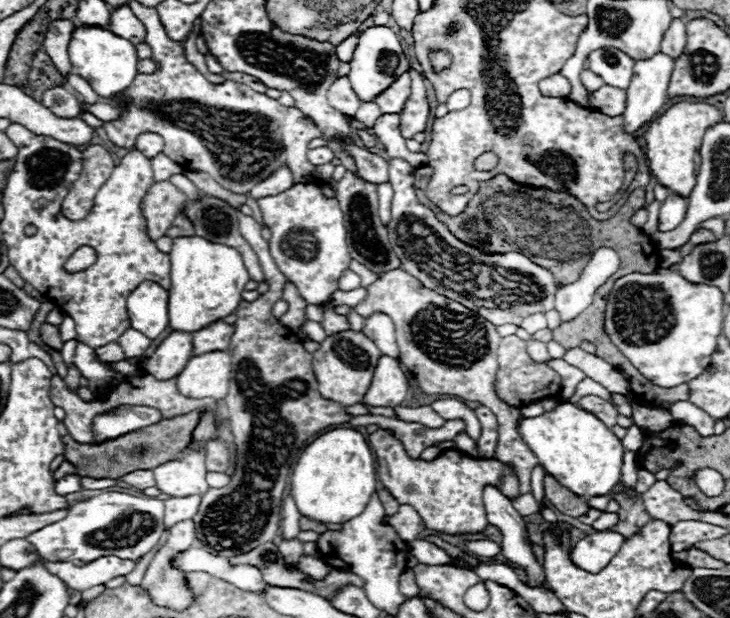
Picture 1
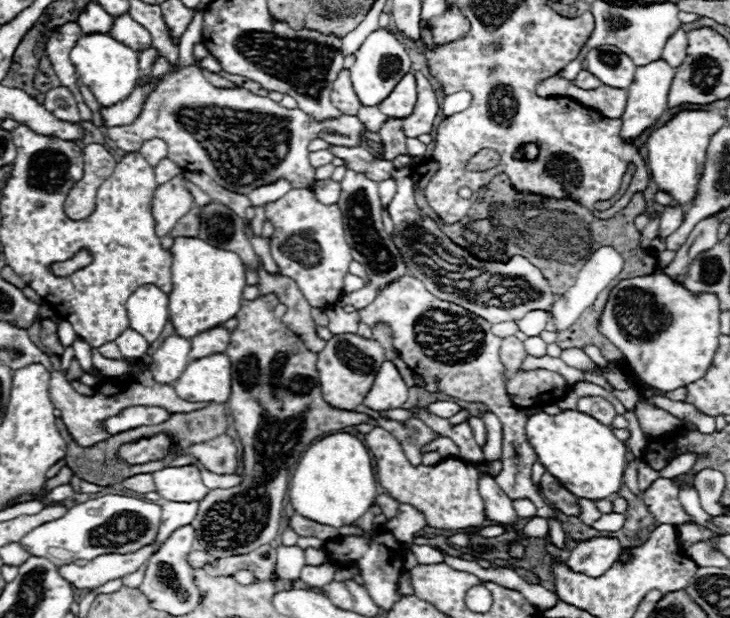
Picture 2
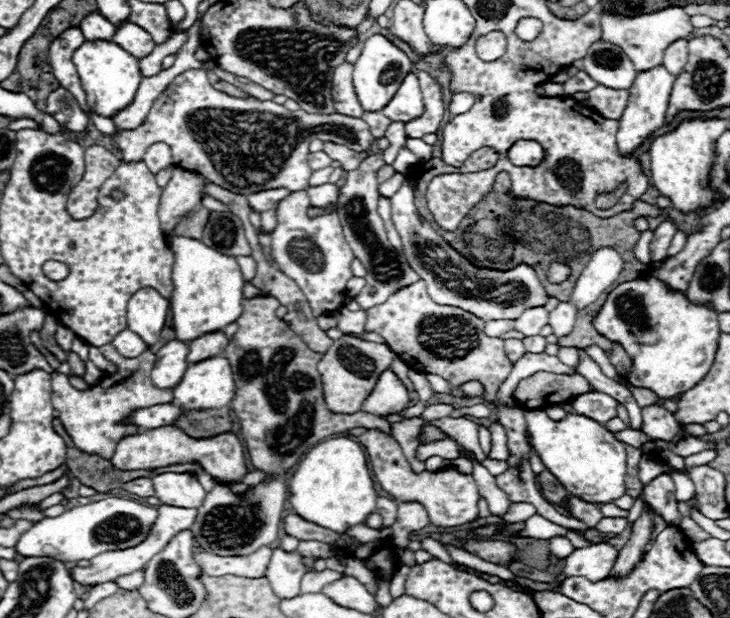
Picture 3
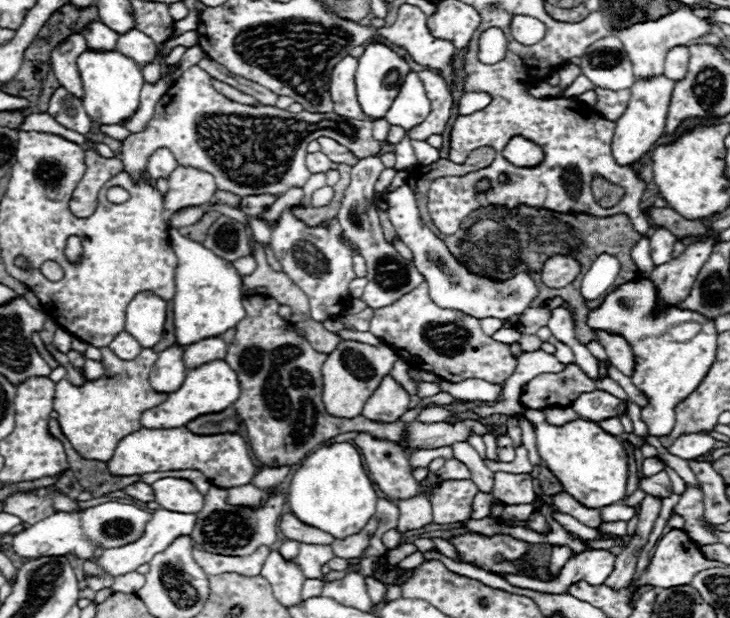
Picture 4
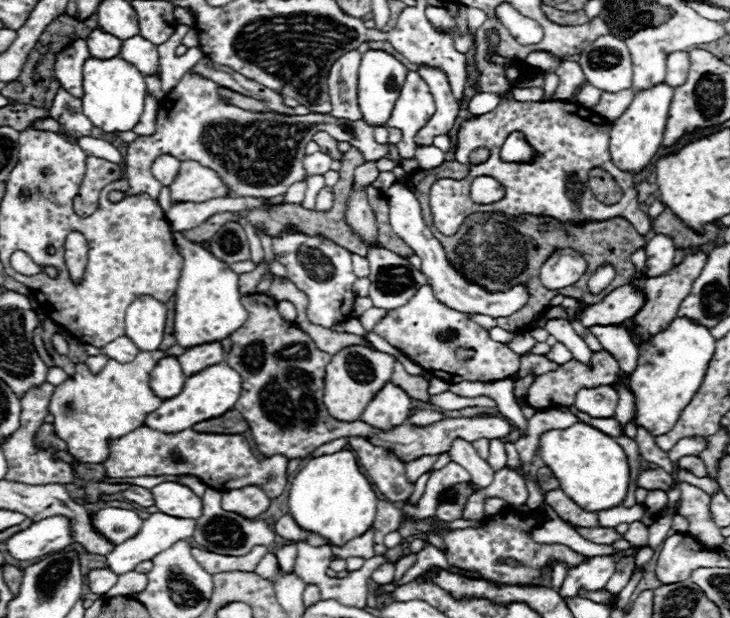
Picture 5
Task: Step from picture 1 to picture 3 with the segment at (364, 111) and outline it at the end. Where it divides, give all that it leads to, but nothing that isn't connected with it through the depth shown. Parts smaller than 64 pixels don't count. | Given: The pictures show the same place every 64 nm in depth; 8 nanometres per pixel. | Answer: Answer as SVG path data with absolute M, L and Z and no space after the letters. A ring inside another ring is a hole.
M364 112L362 120L370 124L374 138L384 138L384 134L386 134L386 130L390 126L390 120L382 112Z

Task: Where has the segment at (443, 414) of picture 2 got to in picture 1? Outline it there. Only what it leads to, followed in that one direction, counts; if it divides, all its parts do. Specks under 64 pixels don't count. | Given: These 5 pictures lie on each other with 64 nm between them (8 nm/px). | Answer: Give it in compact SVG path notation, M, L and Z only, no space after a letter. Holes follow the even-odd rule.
M448 398L448 400L436 400L430 404L436 414L440 414L444 420L454 420L460 418L460 400Z

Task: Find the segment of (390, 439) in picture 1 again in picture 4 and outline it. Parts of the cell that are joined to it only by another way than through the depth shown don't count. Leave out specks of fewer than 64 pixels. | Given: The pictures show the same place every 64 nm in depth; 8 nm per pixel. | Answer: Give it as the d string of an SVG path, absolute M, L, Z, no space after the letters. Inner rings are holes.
M358 434L354 446L364 458L364 466L378 488L392 500L408 500L426 490L428 480L418 484L410 472L406 452L392 442L376 440L370 434ZM448 480L442 482L430 496L432 520L436 524L452 524L470 518L472 498L478 488L472 480Z

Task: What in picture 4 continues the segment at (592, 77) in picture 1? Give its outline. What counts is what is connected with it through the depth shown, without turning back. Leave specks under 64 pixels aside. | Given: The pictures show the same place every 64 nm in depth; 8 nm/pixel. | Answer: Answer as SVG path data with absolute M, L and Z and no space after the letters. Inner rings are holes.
M582 74L580 78L576 78L576 82L574 82L574 84L572 84L564 94L566 94L566 98L574 98L574 100L576 100L582 92L586 92L586 90L590 90L590 88L592 88L590 80Z

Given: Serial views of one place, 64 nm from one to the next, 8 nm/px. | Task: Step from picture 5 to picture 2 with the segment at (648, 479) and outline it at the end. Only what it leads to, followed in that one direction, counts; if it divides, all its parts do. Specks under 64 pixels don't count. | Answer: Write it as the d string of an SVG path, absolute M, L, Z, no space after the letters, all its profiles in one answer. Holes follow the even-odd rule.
M658 478L642 492L642 500L652 512L652 516L662 524L680 526L690 520L678 502L678 486L670 478Z

